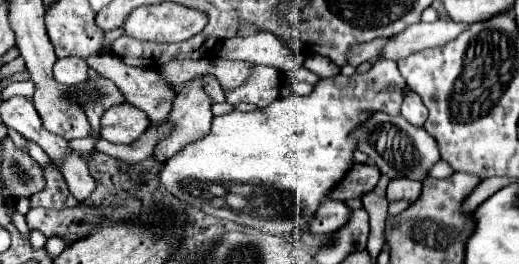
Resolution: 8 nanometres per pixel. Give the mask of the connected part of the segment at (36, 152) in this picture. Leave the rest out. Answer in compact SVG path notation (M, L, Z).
M27 140L27 150L29 150L29 154L31 154L31 158L35 158L41 166L45 166L47 164L47 160L49 160L49 156L43 152L43 148L41 146L37 146L35 142L31 142L31 140Z

